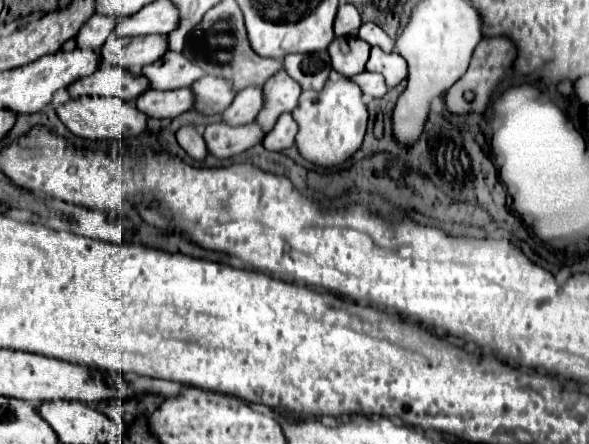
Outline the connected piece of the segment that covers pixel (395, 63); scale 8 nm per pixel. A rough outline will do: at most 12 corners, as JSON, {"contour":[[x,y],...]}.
{"contour":[[372,48],[366,70],[380,72],[392,88],[406,78],[406,60]]}

